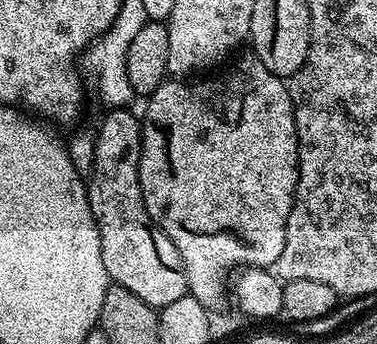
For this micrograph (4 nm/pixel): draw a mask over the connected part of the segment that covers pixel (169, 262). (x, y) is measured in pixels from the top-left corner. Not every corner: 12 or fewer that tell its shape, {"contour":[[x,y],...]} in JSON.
{"contour":[[141,120],[95,128],[88,200],[109,280],[159,309],[188,294],[146,213]]}

